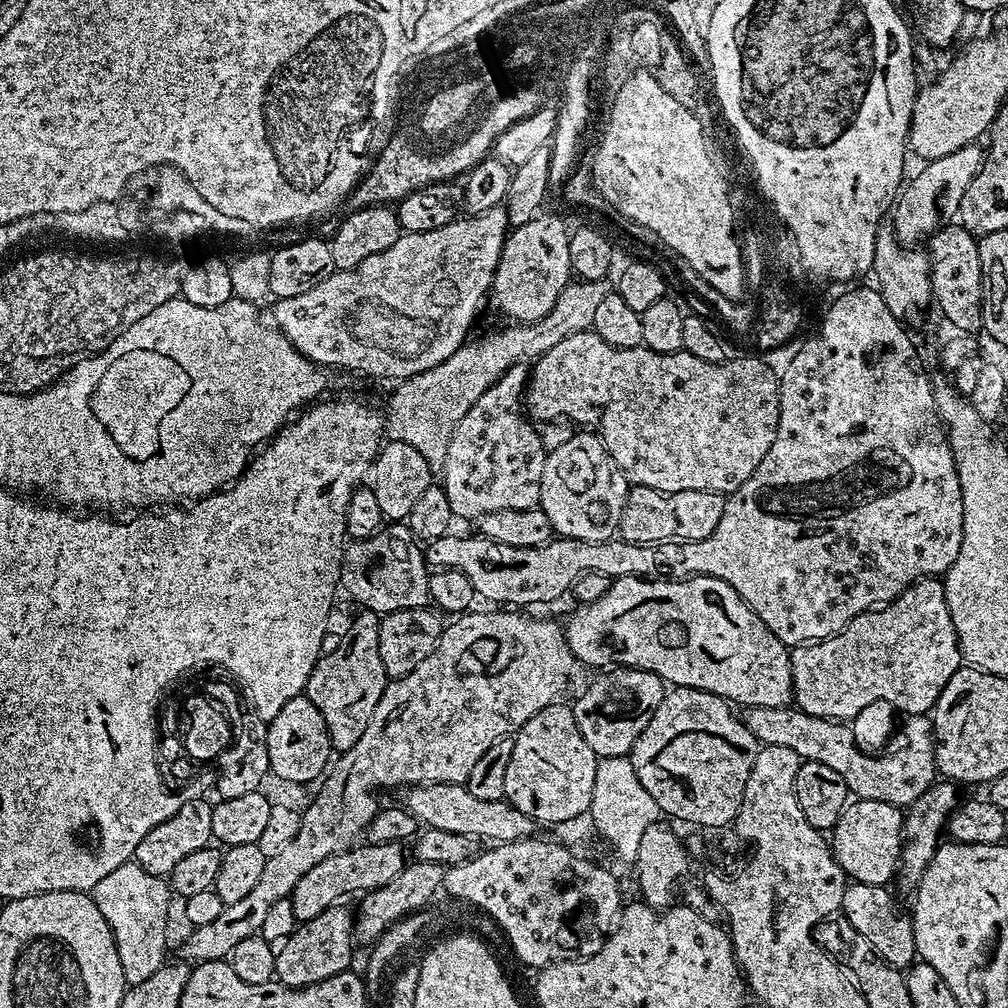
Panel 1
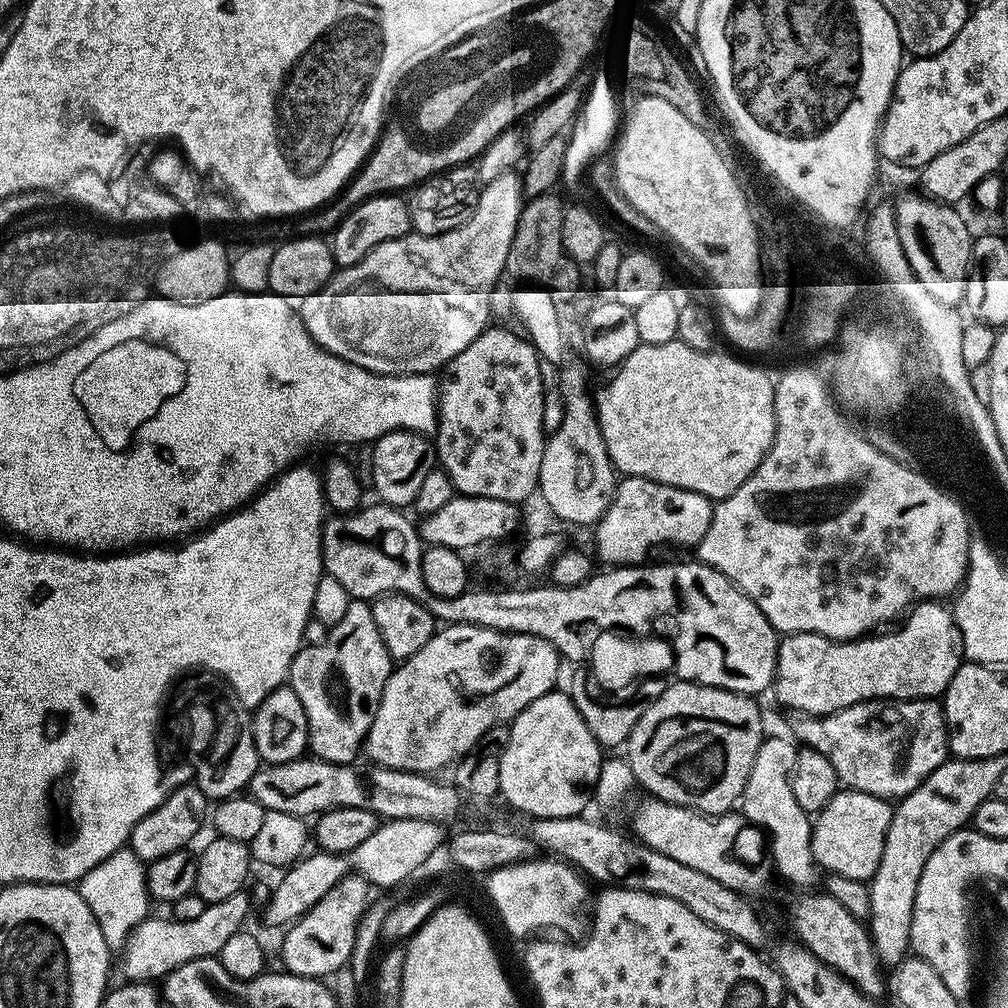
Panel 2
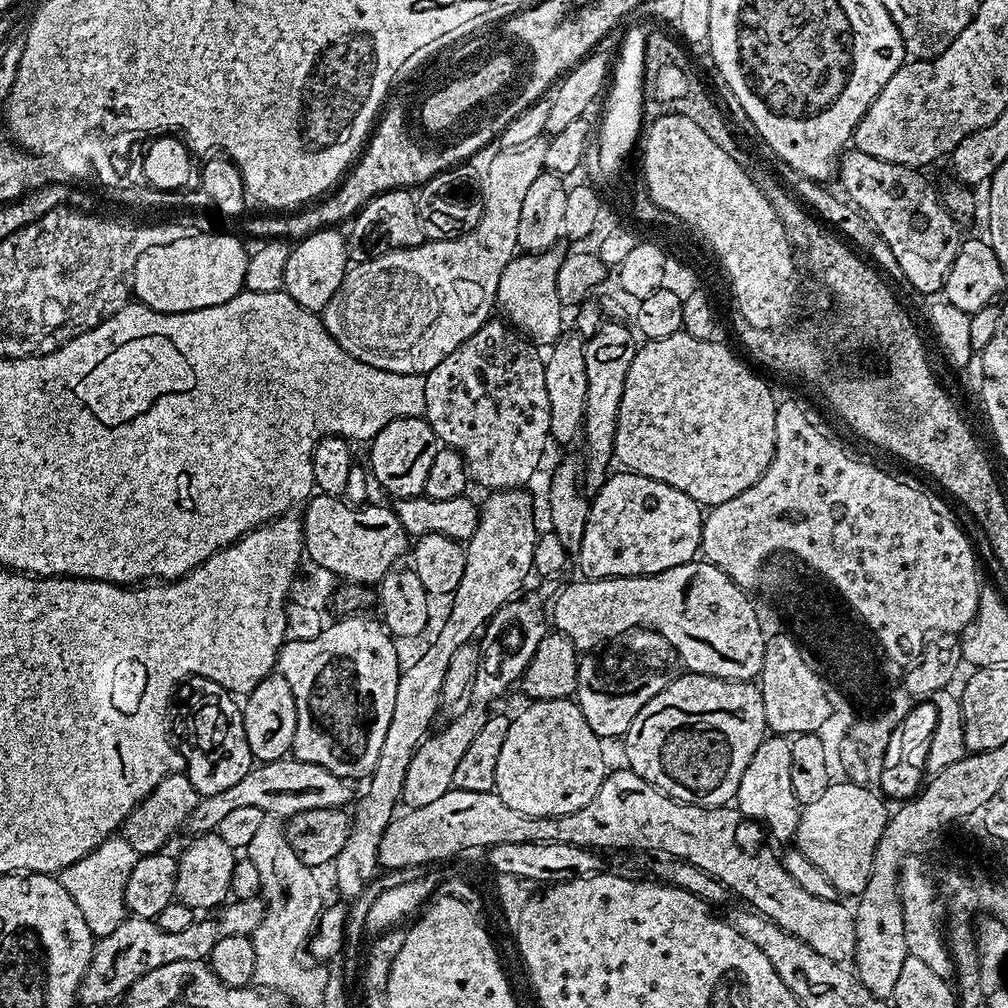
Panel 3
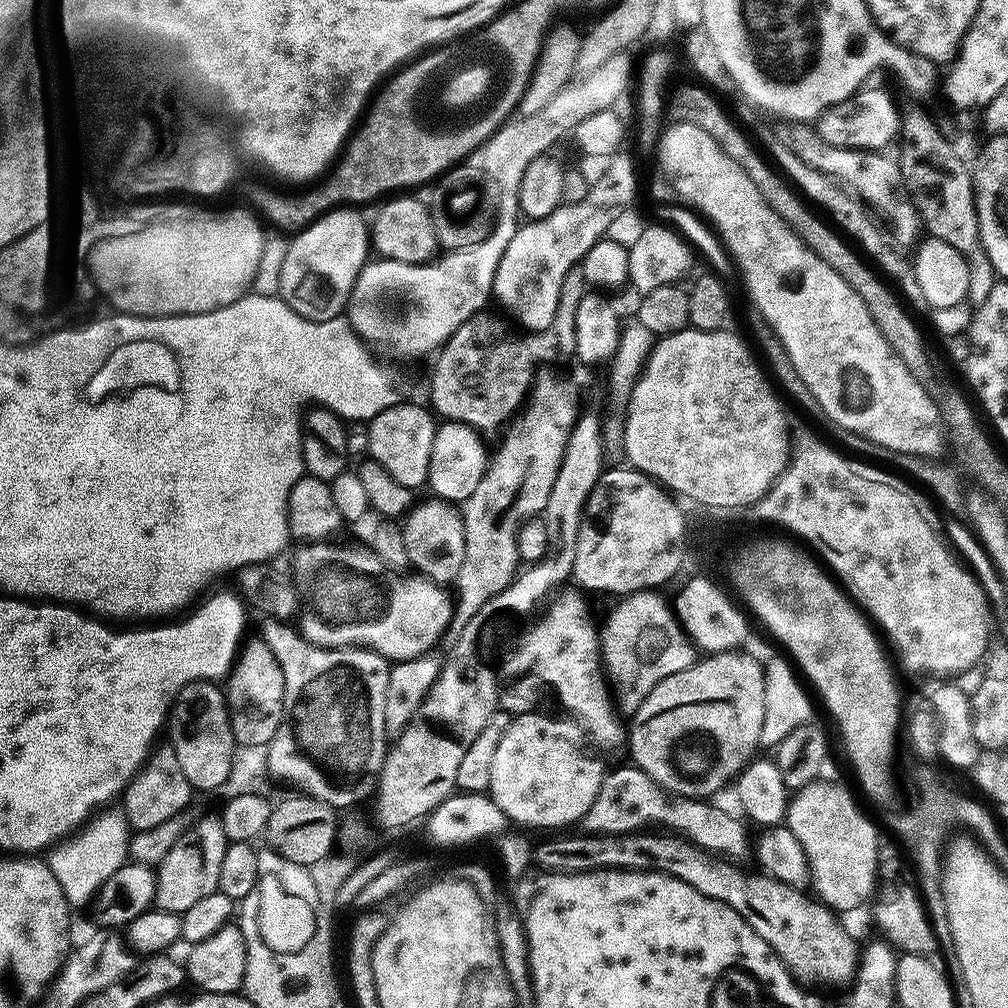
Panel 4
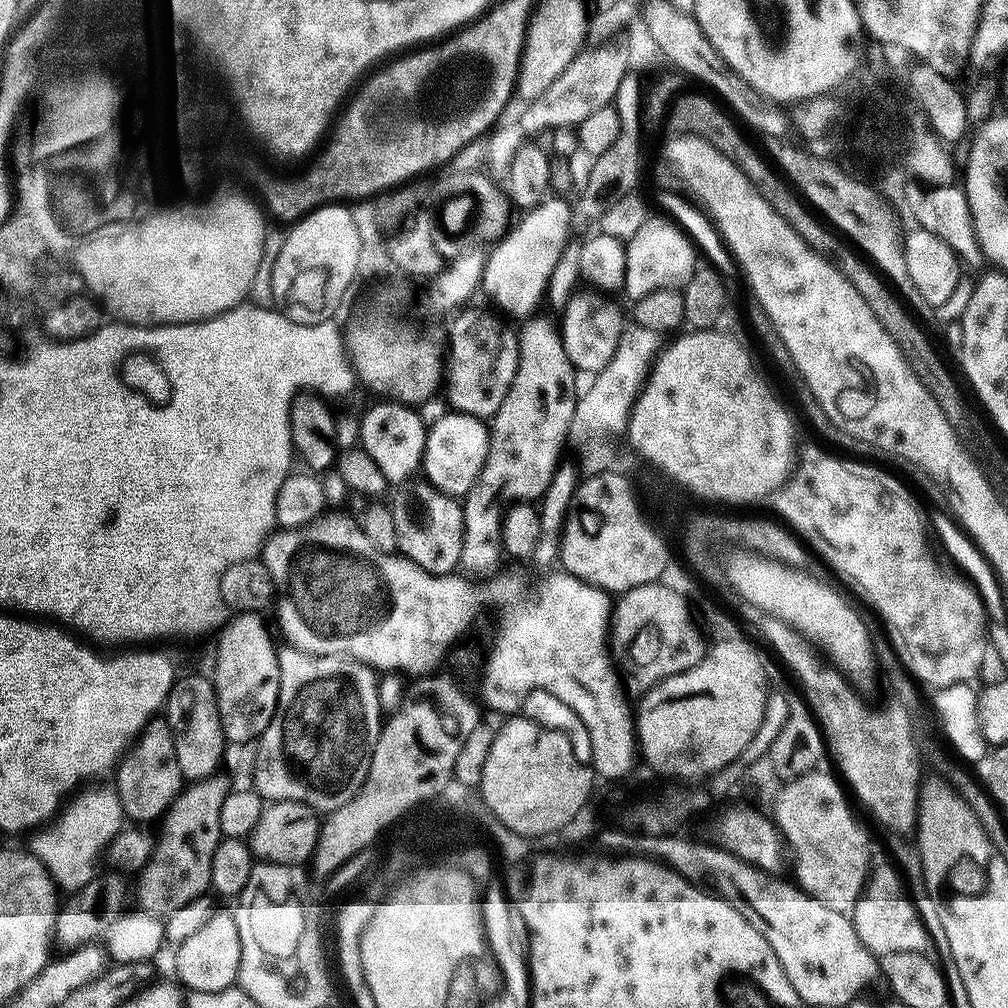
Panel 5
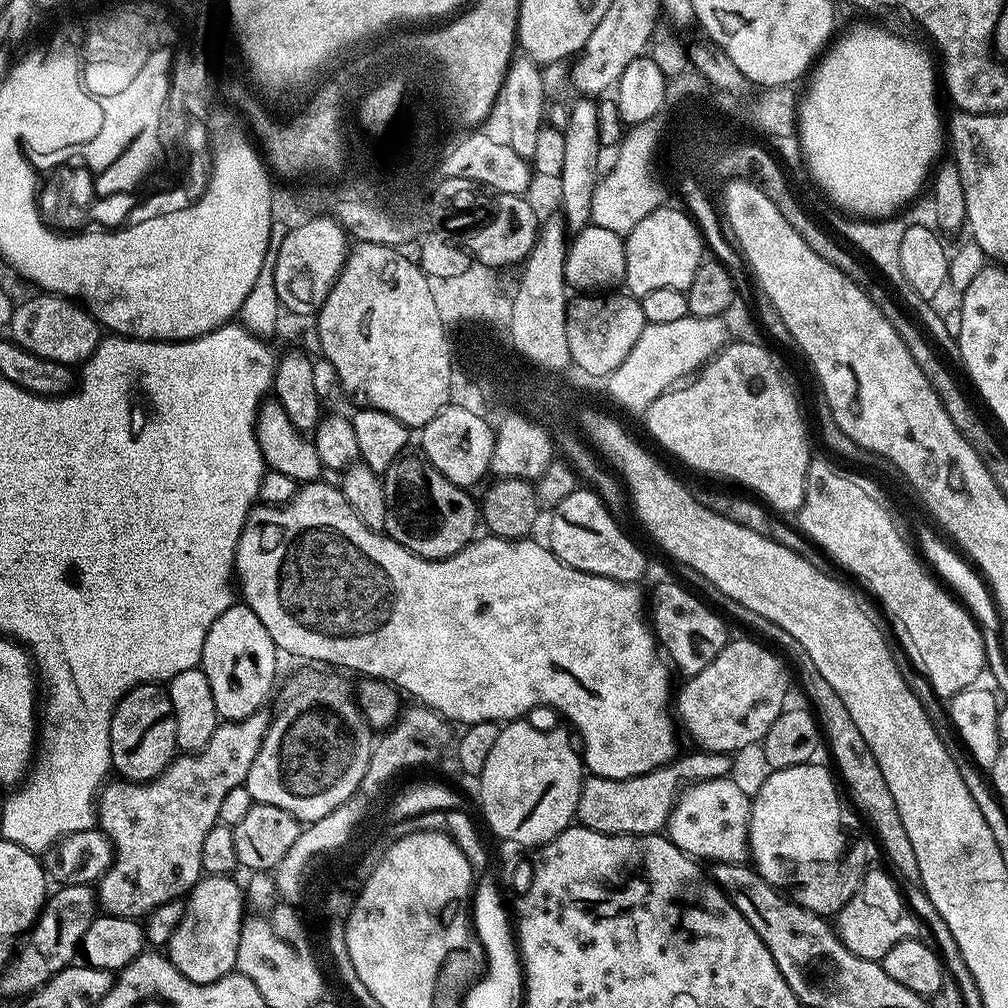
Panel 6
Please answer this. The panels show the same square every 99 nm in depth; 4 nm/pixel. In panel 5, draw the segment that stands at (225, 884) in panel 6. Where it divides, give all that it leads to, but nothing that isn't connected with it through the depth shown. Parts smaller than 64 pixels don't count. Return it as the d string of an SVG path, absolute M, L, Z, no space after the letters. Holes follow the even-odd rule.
M213 911L206 922L186 942L175 949L175 979L185 988L193 988L199 992L220 992L224 988L233 987L240 975L240 939L236 917L231 911Z

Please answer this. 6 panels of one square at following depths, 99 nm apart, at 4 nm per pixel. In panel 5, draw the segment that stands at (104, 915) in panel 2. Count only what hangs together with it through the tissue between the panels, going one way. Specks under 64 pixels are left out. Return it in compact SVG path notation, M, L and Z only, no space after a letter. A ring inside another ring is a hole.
M111 787L88 788L85 792L78 792L71 797L73 800L68 805L63 805L59 815L44 826L49 828L41 827L35 833L37 836L30 845L32 855L38 857L44 869L51 874L52 883L57 889L64 891L65 888L65 893L68 894L80 891L91 882L94 878L92 864L96 860L96 855L99 857L109 841L115 839L126 820L124 808L120 805L120 795Z

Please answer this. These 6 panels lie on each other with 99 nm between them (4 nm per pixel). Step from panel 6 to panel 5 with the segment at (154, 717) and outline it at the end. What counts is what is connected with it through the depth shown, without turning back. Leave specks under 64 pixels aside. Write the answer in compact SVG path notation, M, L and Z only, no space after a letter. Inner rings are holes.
M167 719L148 720L127 751L121 755L115 776L114 791L120 795L120 805L123 806L124 815L129 821L157 821L171 807L182 791L182 777L174 750L174 734Z

